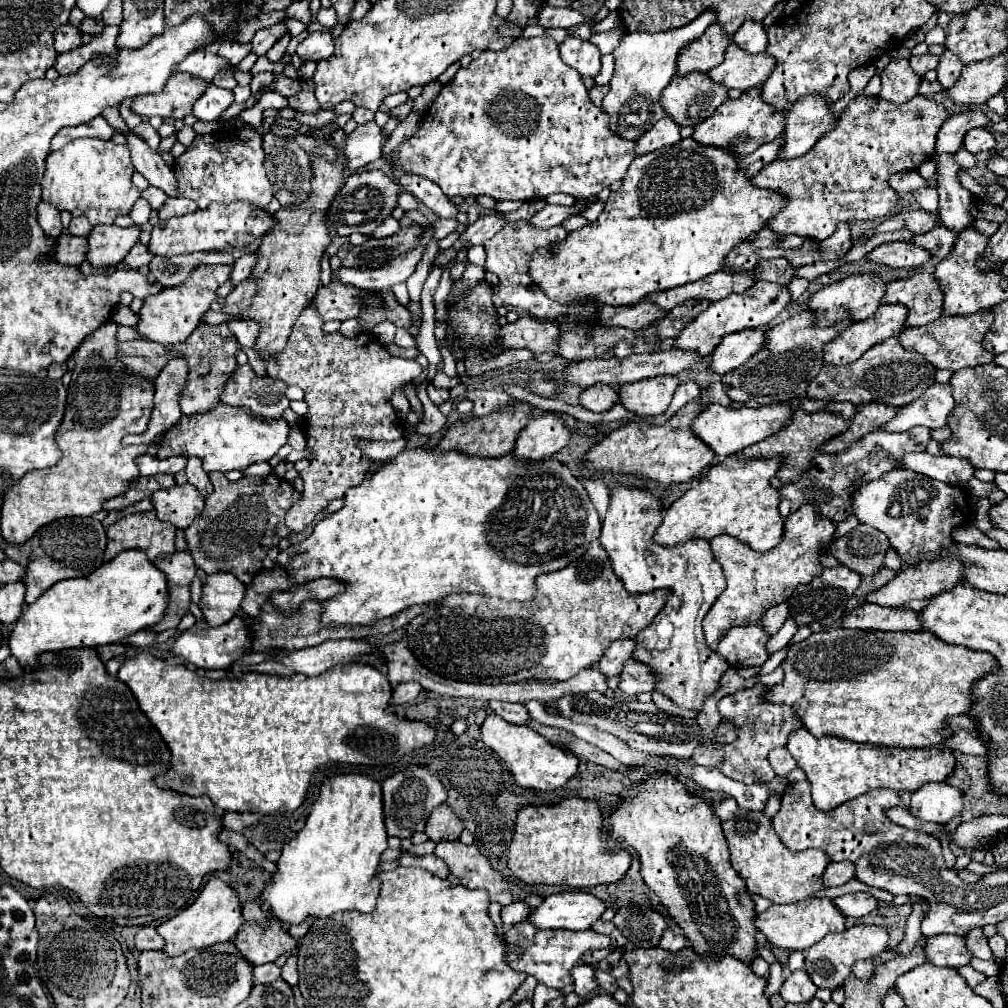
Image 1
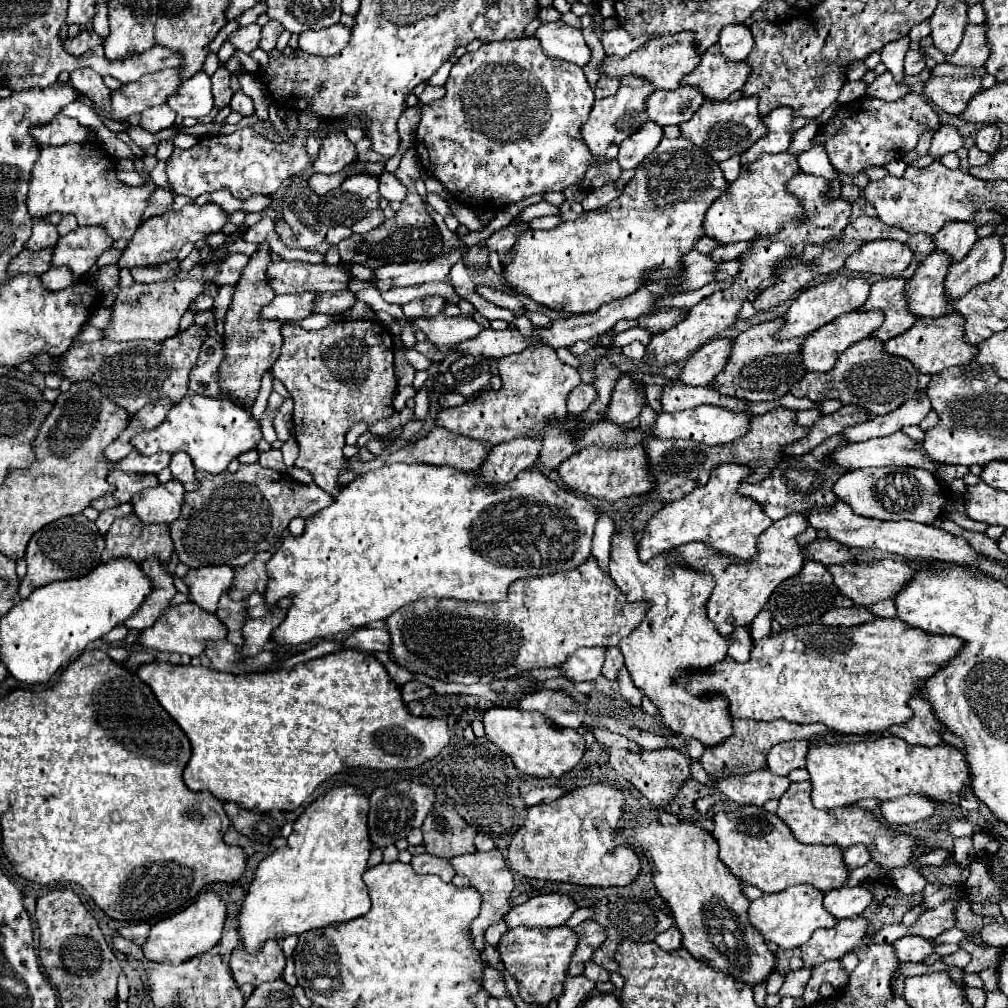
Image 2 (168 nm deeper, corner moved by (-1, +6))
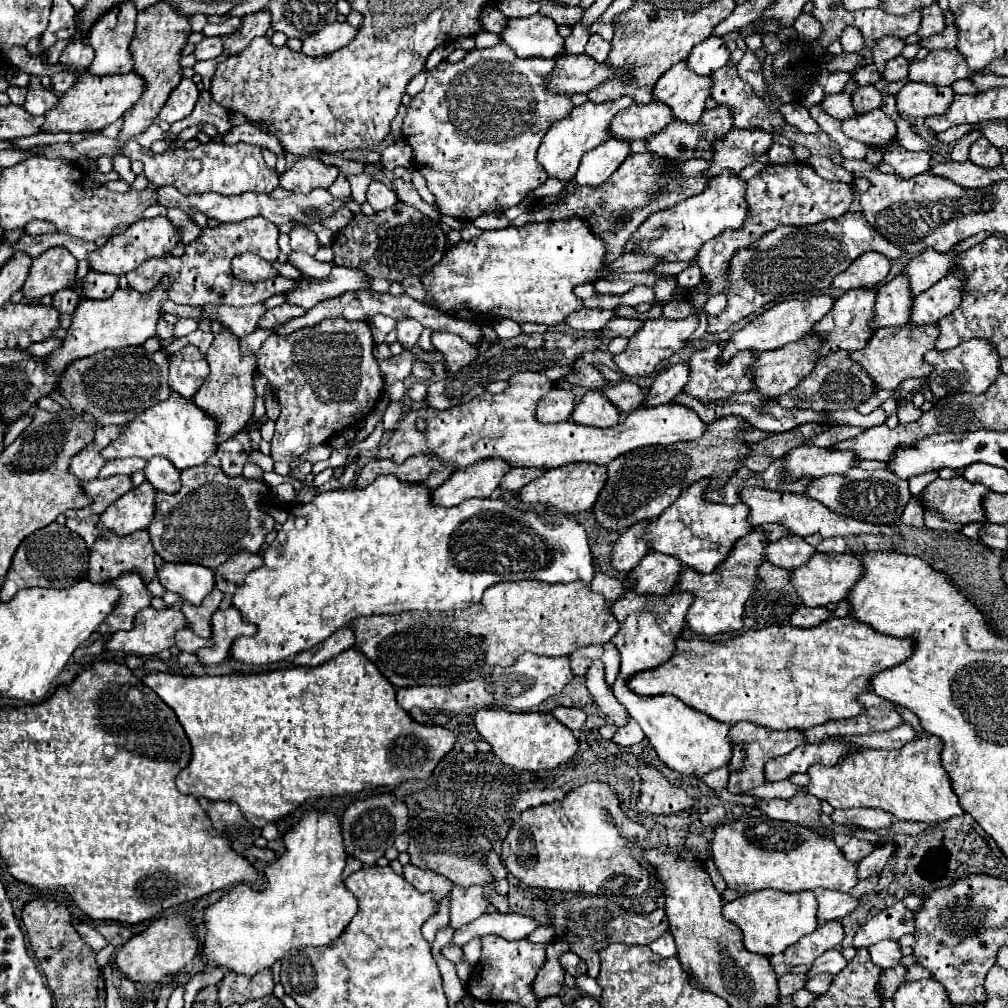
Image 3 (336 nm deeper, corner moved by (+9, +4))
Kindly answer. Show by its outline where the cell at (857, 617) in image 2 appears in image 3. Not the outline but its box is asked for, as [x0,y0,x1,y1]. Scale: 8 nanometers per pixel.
[791,607,833,627]

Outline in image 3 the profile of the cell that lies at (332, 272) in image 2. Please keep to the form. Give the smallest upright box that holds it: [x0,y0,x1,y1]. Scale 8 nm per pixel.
[127,217,299,307]

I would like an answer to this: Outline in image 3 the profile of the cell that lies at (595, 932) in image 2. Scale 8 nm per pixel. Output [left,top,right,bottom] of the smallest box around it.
[535,941,569,999]

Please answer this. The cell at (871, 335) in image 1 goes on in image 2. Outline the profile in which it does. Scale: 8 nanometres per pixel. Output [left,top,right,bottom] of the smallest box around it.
[801,311,883,373]

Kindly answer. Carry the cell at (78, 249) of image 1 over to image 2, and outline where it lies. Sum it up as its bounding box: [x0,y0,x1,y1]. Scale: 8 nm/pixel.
[9,249,53,275]

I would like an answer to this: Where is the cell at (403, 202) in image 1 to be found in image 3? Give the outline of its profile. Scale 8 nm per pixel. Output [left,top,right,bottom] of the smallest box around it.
[367,183,399,211]

